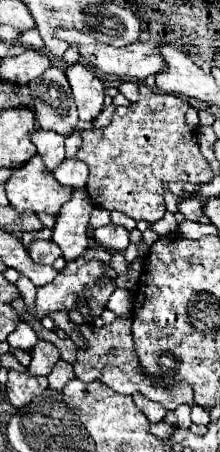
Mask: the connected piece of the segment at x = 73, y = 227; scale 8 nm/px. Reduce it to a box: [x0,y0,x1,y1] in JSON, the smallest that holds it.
[53,190,93,262]

